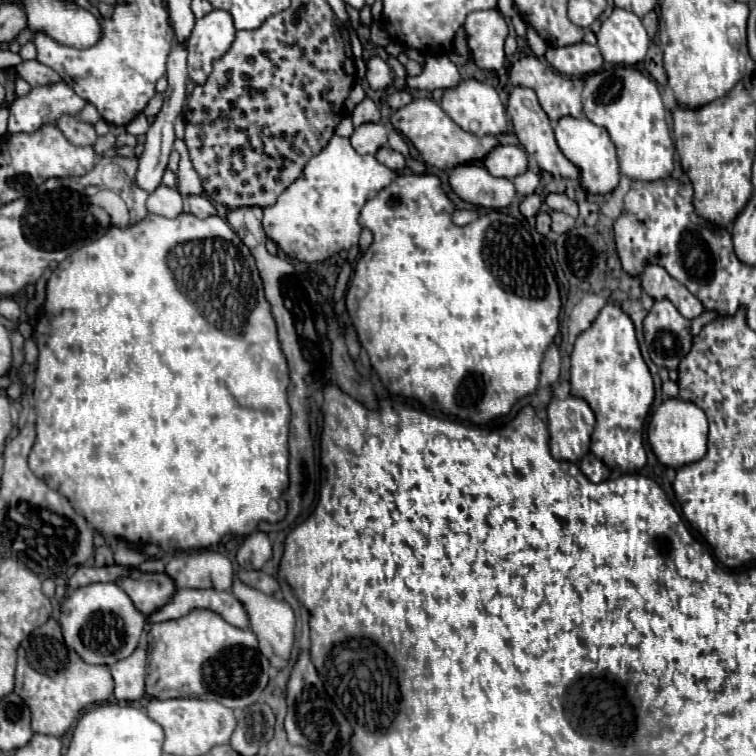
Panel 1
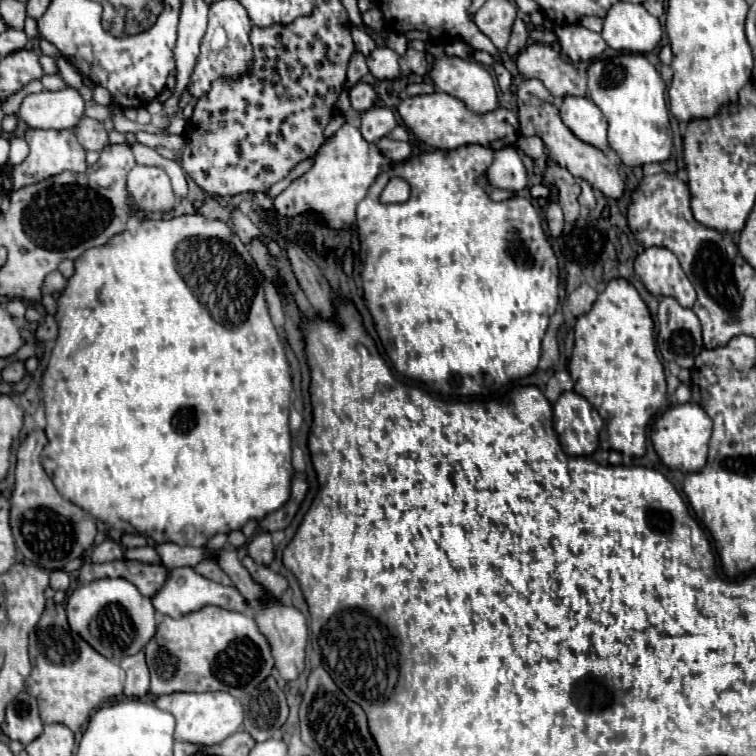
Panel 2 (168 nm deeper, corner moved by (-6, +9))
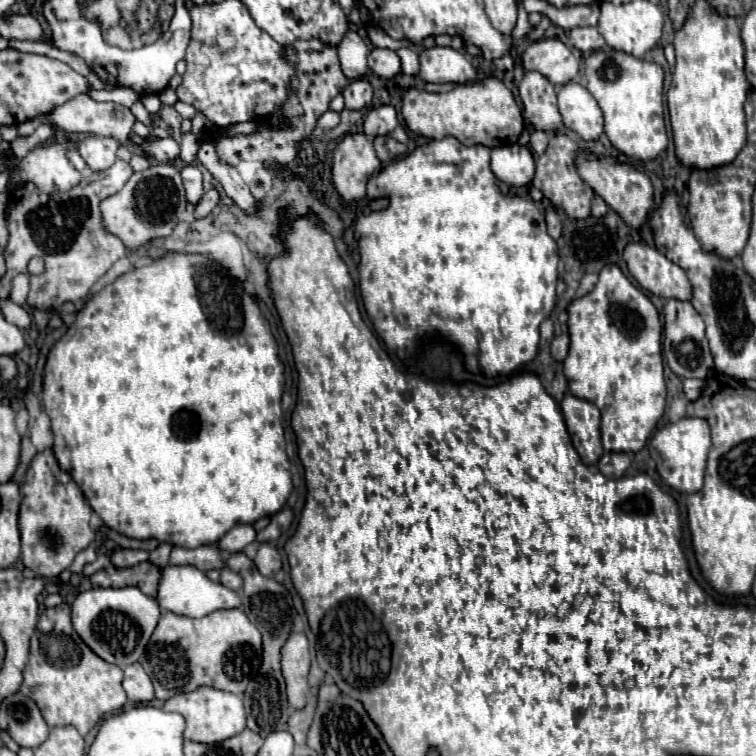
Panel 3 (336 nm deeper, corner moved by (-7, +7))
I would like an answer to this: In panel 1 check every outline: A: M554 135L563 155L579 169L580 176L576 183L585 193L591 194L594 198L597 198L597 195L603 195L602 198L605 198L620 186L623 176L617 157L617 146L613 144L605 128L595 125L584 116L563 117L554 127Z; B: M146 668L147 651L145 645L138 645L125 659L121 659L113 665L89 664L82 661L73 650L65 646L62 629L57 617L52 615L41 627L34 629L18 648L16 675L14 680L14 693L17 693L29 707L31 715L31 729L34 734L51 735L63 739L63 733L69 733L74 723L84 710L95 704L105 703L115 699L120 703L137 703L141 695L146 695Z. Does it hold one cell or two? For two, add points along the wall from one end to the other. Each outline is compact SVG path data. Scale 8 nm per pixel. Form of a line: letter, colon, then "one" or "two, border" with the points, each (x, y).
A: one
B: two, border (109, 667), (113, 681), (113, 698)

